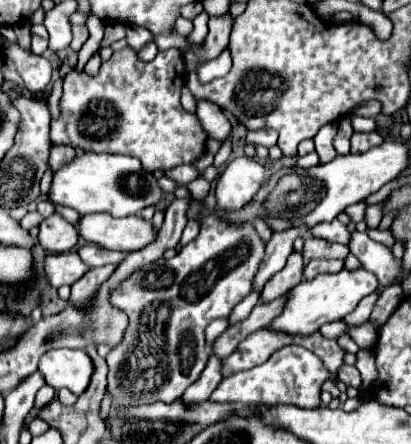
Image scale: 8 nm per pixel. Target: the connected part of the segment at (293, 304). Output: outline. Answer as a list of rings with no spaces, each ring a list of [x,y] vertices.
[[[359,267],[357,271],[341,269],[339,273],[333,275],[319,275],[311,281],[301,281],[297,287],[289,291],[283,313],[275,317],[267,325],[267,329],[273,329],[277,333],[287,333],[287,335],[303,335],[303,337],[313,335],[315,331],[319,331],[321,325],[343,319],[347,313],[351,313],[357,307],[357,303],[365,295],[373,291],[377,291],[377,277],[363,267]]]

